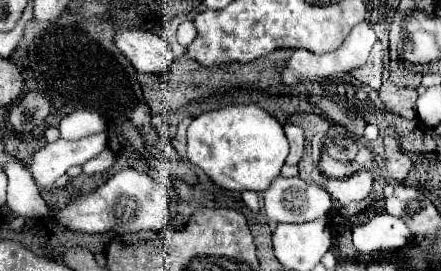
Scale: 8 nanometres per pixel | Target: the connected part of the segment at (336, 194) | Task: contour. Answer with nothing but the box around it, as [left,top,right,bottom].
[301,145,373,205]

